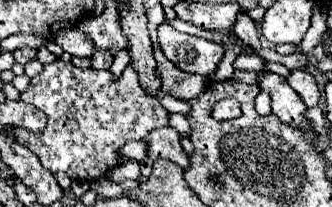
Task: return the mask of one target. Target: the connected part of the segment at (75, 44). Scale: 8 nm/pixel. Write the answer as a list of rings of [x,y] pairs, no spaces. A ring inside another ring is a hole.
[[[70,28],[70,30],[62,30],[56,36],[56,44],[62,46],[64,52],[78,56],[78,58],[90,58],[94,52],[94,42],[88,38],[88,34],[84,34],[78,28]]]

